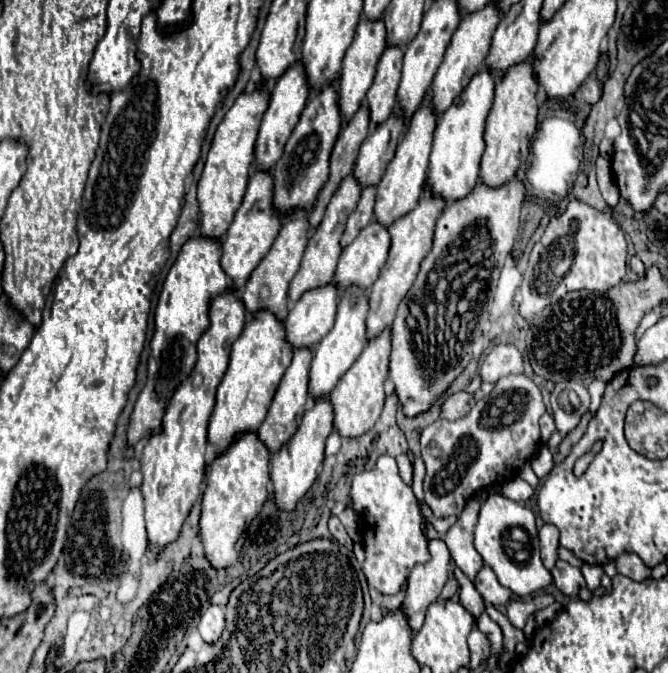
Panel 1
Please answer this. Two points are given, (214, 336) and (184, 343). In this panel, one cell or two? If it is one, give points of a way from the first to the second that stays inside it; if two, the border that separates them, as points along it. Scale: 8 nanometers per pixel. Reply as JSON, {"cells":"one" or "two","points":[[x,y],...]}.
{"cells":"two","points":[[183,383],[195,371],[197,343],[202,334],[210,327],[210,304],[214,298],[218,297]]}

